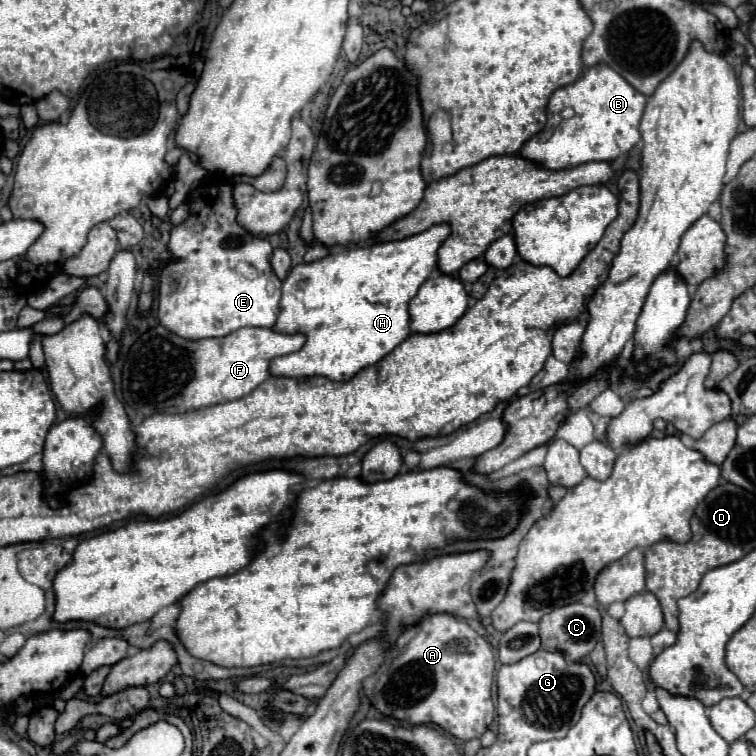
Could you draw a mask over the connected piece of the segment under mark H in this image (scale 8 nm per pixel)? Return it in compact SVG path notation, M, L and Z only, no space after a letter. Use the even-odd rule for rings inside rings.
M444 223L444 225L434 225L402 241L336 247L324 259L296 265L288 273L286 281L282 283L280 315L272 329L276 333L286 333L286 335L302 333L306 337L306 343L296 353L272 359L270 375L274 377L318 375L318 377L328 377L330 381L348 381L348 377L354 377L360 369L368 365L376 365L376 361L388 355L396 345L400 345L410 335L408 303L418 293L420 285L428 279L430 271L436 269L436 251L448 235L450 235L450 227Z

